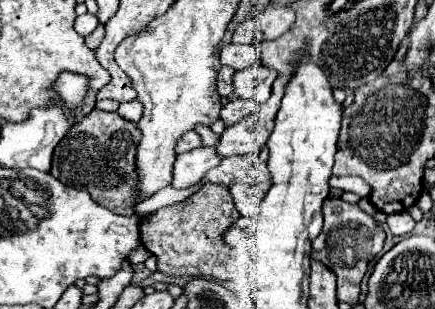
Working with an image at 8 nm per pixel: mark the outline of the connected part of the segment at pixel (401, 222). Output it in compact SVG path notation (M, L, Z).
M408 212L390 214L386 222L388 222L388 228L390 228L390 232L394 236L406 236L406 234L410 234L412 228L414 228L414 224L416 224Z

